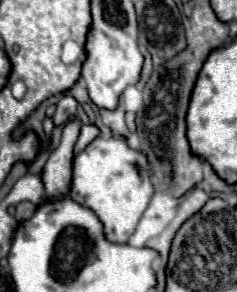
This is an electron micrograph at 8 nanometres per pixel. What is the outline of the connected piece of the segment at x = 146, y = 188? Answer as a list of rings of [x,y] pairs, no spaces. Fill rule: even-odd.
[[[120,136],[96,138],[74,158],[70,198],[90,208],[100,218],[104,224],[104,236],[110,242],[128,242],[152,194],[154,188],[150,184],[150,174],[146,170],[138,170],[130,162],[130,150]]]

